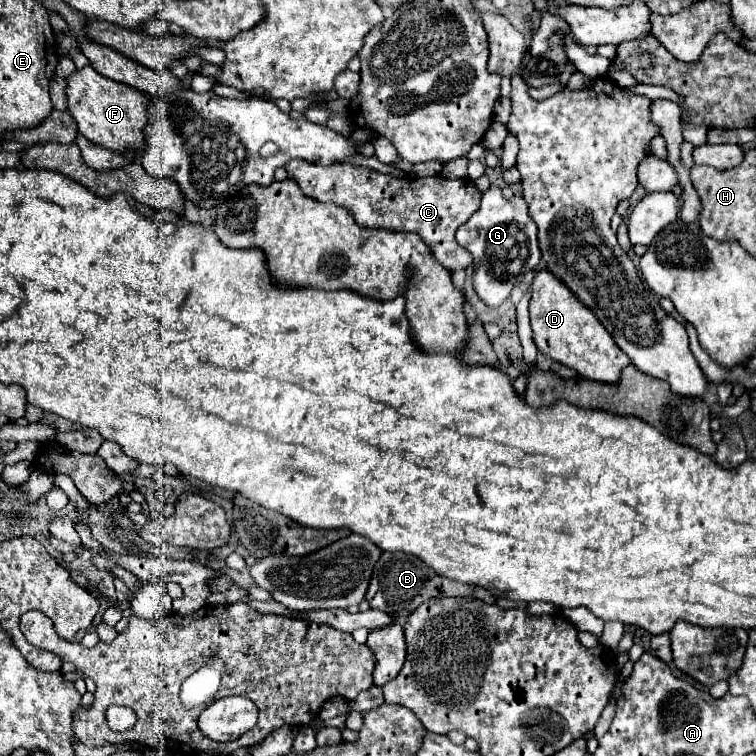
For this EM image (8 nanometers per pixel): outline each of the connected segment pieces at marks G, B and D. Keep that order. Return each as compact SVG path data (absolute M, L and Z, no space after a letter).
M495 185L483 193L479 211L457 229L457 243L473 255L475 291L489 307L501 305L509 297L515 283L519 283L519 277L525 271L537 267L541 259L537 245L537 225L527 211L525 199L515 197L507 201L503 199L501 189Z
M383 553L381 559L375 565L371 585L367 589L367 601L373 609L379 609L383 613L389 613L393 619L403 619L409 613L413 613L421 603L433 597L475 597L485 603L495 603L497 599L477 585L465 585L457 581L449 581L433 569L429 569L419 557L407 555L407 553Z
M537 271L533 279L533 297L529 303L533 341L537 349L551 357L553 361L575 369L581 377L601 383L617 383L621 369L631 365L629 357L617 349L617 343L607 333L607 329L597 321L591 309L585 309L573 293L557 281L549 271Z

